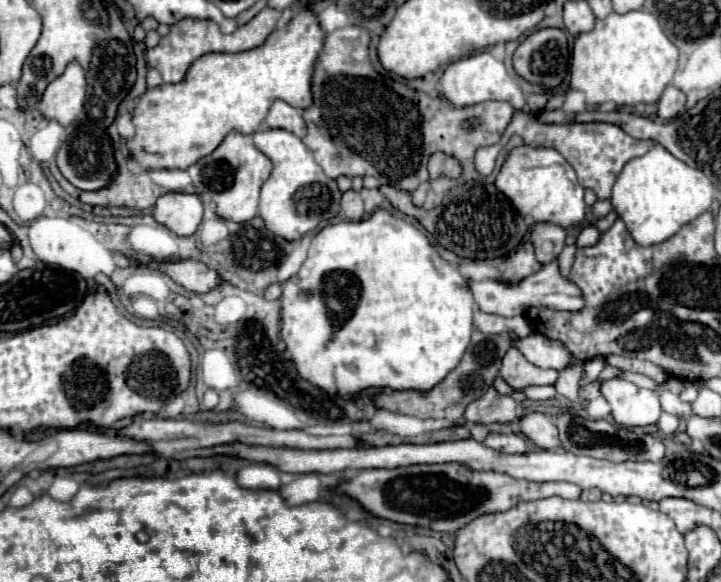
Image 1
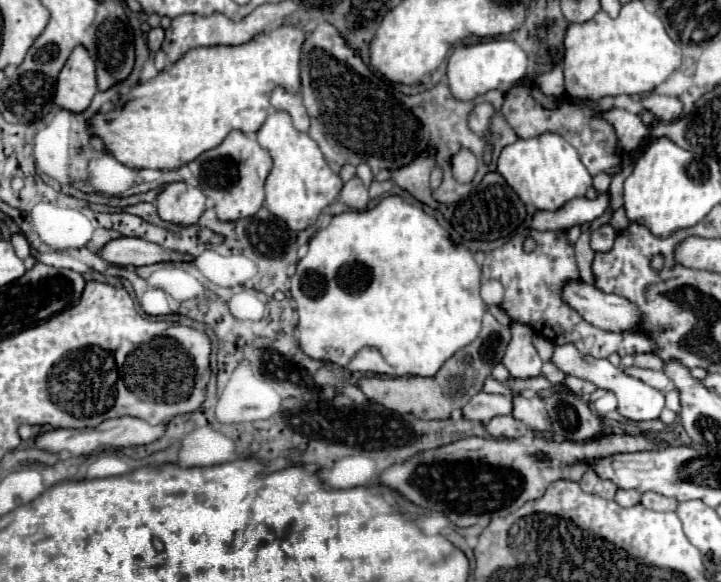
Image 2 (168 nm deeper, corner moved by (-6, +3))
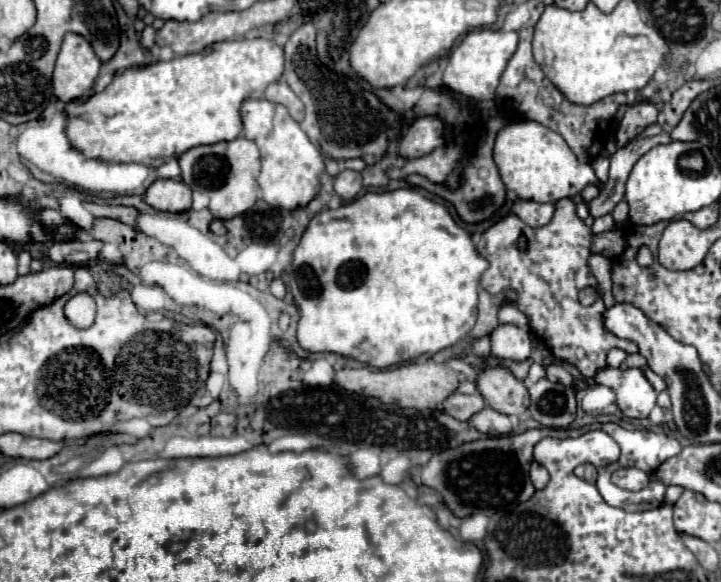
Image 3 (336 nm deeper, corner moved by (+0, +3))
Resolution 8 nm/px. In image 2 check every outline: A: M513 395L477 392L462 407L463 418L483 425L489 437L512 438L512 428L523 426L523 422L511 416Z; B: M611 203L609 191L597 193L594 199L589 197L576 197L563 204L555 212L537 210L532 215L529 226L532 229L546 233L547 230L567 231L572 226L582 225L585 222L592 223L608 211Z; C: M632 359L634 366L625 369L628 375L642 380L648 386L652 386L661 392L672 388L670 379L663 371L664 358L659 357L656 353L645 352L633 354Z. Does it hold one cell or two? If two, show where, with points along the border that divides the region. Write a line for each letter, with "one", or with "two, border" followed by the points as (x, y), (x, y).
A: two, border (510, 415), (496, 415), (483, 425)
B: one
C: two, border (634, 366), (648, 368), (662, 371)

